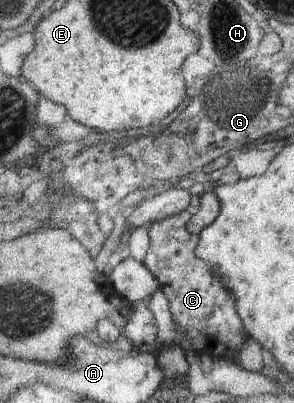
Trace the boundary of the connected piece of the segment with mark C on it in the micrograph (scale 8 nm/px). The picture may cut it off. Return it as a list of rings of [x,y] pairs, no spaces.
[[[185,210],[150,224],[151,247],[144,264],[155,275],[169,300],[177,331],[191,341],[197,355],[235,361],[250,336],[224,281],[213,273],[212,265],[197,257],[196,249],[201,236],[189,233],[188,223],[192,220],[192,214],[192,210]]]

